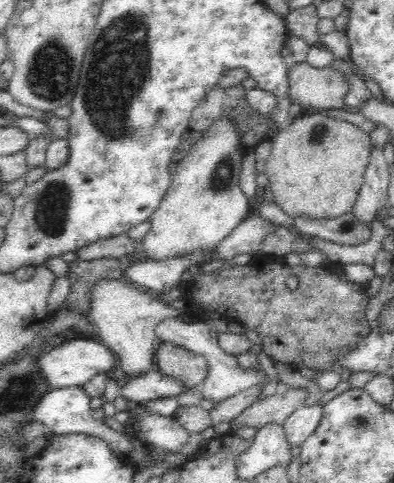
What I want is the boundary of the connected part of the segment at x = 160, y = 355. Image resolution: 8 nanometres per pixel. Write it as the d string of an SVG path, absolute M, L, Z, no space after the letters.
M168 341L157 343L153 362L160 373L180 381L188 389L199 388L208 374L204 357Z

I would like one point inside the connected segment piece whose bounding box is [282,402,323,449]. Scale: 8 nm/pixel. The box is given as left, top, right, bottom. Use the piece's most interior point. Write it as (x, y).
(302, 422)

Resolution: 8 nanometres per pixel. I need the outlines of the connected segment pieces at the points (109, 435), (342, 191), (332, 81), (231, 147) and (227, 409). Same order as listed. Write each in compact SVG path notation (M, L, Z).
M66 387L63 389L52 389L46 392L37 404L34 406L32 420L36 420L48 427L52 435L63 435L70 433L86 433L97 436L106 441L116 454L121 457L130 457L133 446L128 436L121 432L116 432L108 427L106 423L97 421L92 417L92 408L90 407L90 397L84 393L81 387Z
M320 112L290 120L290 126L280 130L272 139L272 151L264 165L274 202L290 218L337 218L354 210L364 182L363 174L372 148L370 135L357 125Z
M291 62L288 70L288 99L290 104L298 104L302 111L310 108L318 108L319 110L325 110L330 108L340 108L344 106L344 94L350 90L350 83L344 79L344 73L338 69L332 67L314 67L306 62Z
M222 117L215 120L210 128L203 132L203 137L191 146L186 156L176 162L177 169L172 174L169 189L162 198L160 207L148 220L151 228L140 242L142 260L160 261L189 254L208 255L208 260L214 255L218 244L221 244L222 240L225 240L226 236L229 236L234 228L249 216L254 203L240 190L238 180L244 155L240 148L242 145L240 145L240 137L234 121L228 117Z
M252 387L238 392L234 396L220 400L218 403L214 403L212 409L208 410L210 426L215 427L218 423L232 421L233 418L244 412L261 395L262 392L260 392L258 387Z

